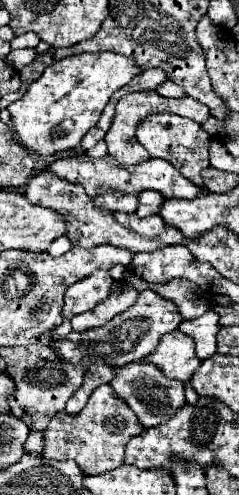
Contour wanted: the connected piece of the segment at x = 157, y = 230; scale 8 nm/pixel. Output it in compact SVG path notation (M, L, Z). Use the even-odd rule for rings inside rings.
M115 212L115 220L125 226L125 228L131 228L133 232L141 234L141 236L147 236L147 238L159 238L159 234L167 228L167 224L163 222L161 216L153 214L153 216L147 216L147 218L139 218L135 214L121 214L121 212Z

